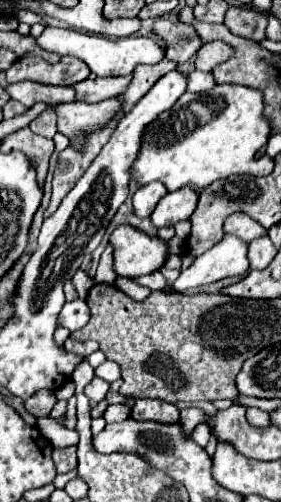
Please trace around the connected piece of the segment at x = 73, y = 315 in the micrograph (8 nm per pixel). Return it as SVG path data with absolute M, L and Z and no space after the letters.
M77 298L63 306L63 310L59 314L59 326L65 326L71 332L75 332L75 330L81 330L89 322L89 318L91 318L91 314L89 314L87 302Z

